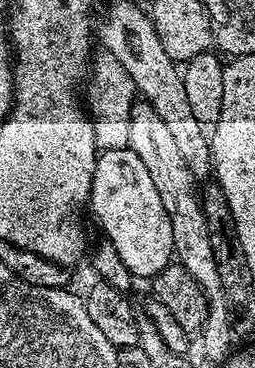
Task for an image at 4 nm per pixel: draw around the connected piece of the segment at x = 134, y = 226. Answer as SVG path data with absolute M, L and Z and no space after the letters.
M129 146L101 150L95 156L94 163L94 175L90 177L89 208L92 207L95 217L107 235L105 237L107 242L116 247L117 254L128 267L131 276L152 279L159 271L171 264L175 252L170 217L164 209L156 187L153 186L152 179L149 178L148 167L141 162L140 157Z

